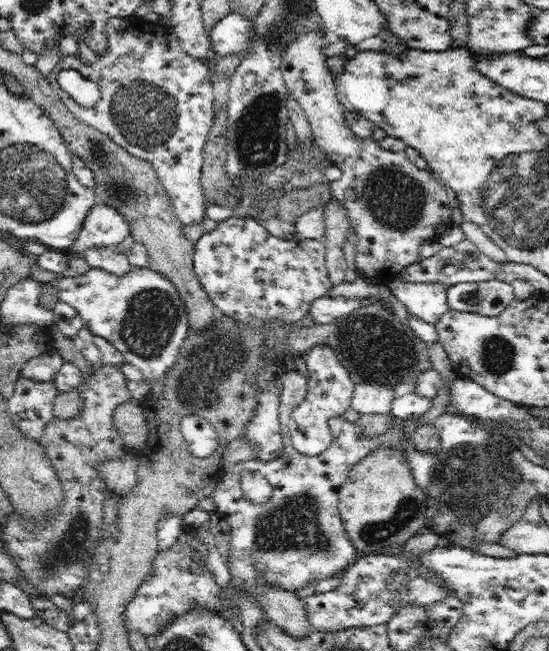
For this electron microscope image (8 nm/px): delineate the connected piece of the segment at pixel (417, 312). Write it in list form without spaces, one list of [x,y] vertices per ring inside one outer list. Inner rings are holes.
[[[397,277],[387,282],[396,298],[408,309],[408,315],[436,325],[449,310],[446,290],[440,282],[404,282]]]

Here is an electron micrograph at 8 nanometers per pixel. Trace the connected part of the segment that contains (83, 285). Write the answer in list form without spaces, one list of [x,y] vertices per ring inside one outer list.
[[[132,266],[128,274],[118,276],[102,268],[91,268],[82,276],[59,279],[56,282],[56,289],[59,301],[72,306],[91,333],[104,338],[118,349],[122,353],[123,361],[136,366],[144,380],[160,380],[172,370],[178,352],[189,336],[190,324],[179,291],[168,278],[164,277],[164,274]]]

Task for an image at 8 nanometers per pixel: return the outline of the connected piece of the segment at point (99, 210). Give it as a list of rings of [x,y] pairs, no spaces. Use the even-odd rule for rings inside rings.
[[[96,201],[82,223],[70,254],[81,256],[90,247],[114,248],[130,234],[130,225],[118,209]]]

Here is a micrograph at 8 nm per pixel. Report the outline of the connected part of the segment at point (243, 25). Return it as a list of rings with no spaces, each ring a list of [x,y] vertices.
[[[234,10],[224,18],[218,19],[210,31],[209,39],[219,58],[229,54],[244,57],[255,39],[253,21]]]

